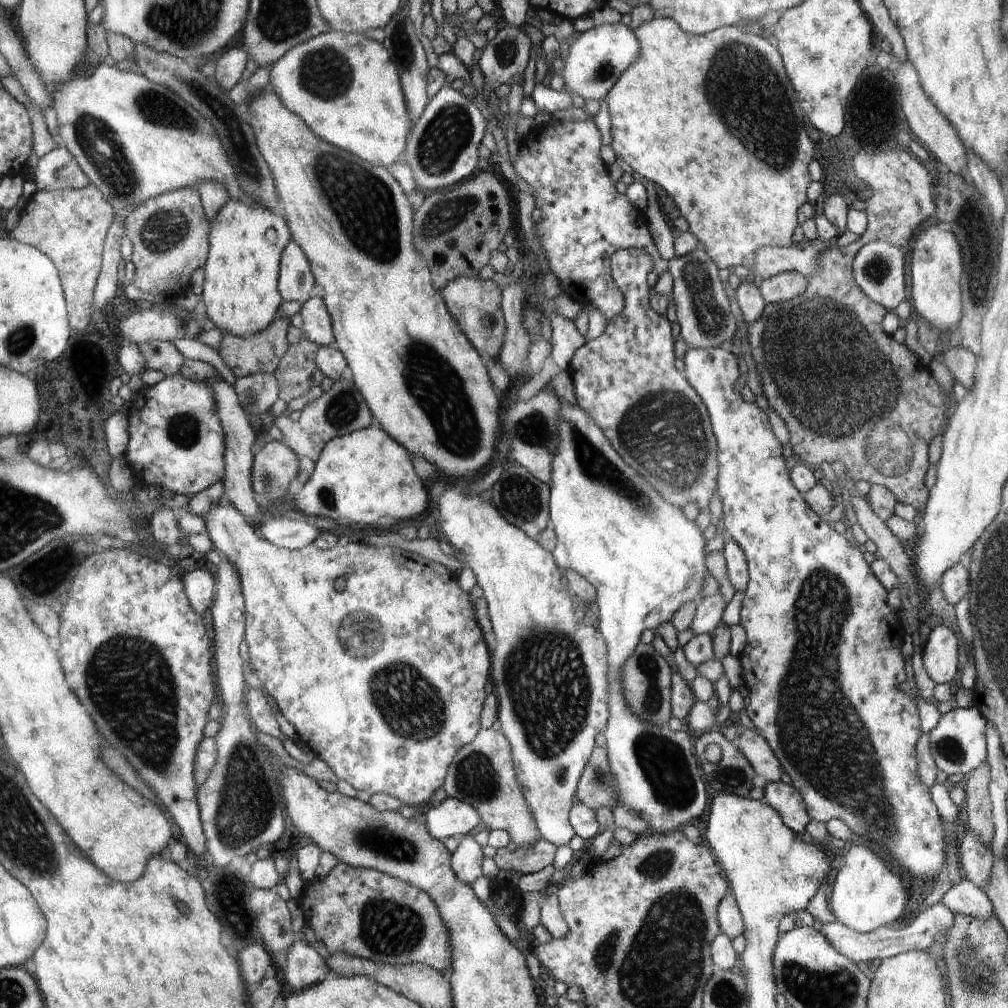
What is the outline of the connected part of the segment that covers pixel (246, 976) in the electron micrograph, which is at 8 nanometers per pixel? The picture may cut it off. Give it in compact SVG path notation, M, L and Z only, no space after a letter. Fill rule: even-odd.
M258 943L247 946L239 952L239 969L246 986L257 985L274 962L271 954Z

